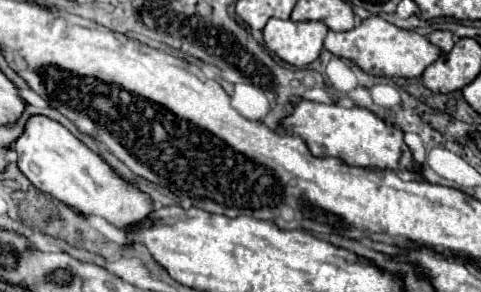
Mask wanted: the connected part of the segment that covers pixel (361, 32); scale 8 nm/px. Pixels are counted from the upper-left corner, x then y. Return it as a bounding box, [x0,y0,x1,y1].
[324,16,442,78]

